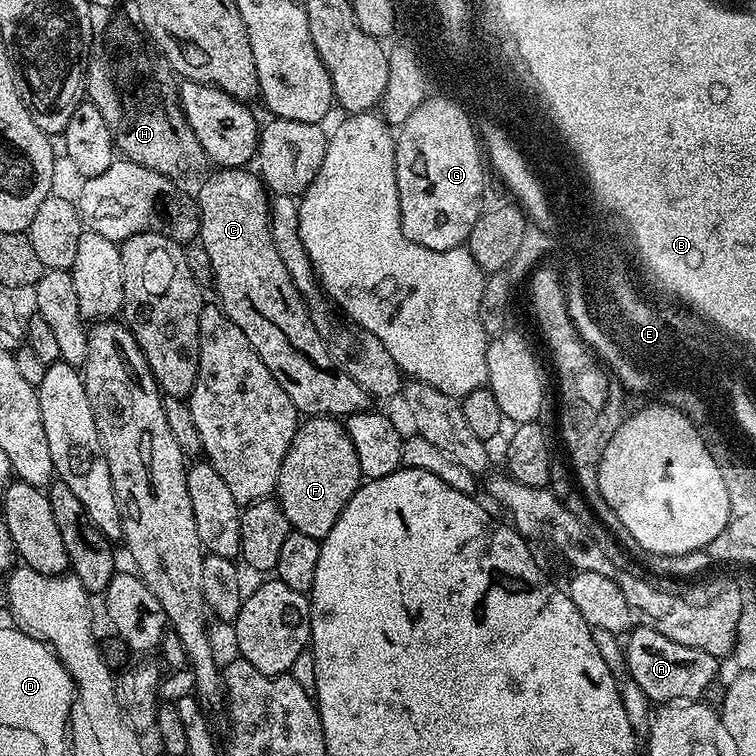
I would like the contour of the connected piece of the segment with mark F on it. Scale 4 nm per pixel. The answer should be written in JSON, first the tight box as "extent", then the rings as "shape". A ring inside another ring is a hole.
{"extent":[274,416,361,541],"shape":[[[310,416],[299,421],[290,442],[290,450],[286,450],[286,458],[282,458],[274,496],[295,531],[310,534],[310,538],[321,541],[326,534],[330,534],[346,502],[350,502],[361,483],[358,454],[354,454],[354,442],[350,442],[350,434],[344,429],[343,423],[334,416]]]}

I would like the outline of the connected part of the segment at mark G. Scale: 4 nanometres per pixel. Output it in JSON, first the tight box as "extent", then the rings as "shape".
{"extent":[394,94,486,250],"shape":[[[437,94],[429,95],[417,105],[404,124],[399,125],[394,139],[400,225],[406,238],[430,250],[461,247],[467,241],[470,230],[474,230],[474,222],[480,217],[482,211],[480,199],[484,196],[484,168],[486,170],[482,144],[478,139],[477,129],[474,127],[469,109],[460,106],[456,98],[443,102]]]}

